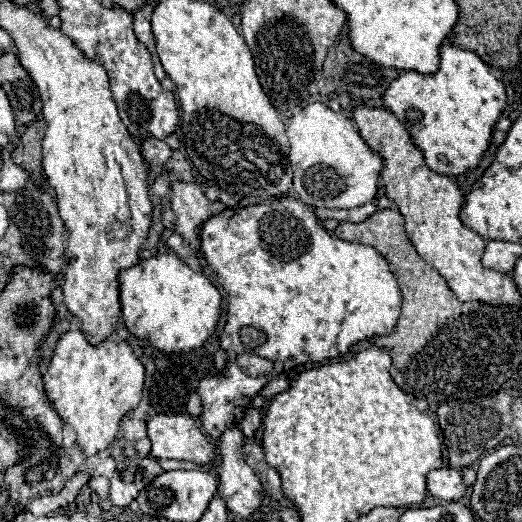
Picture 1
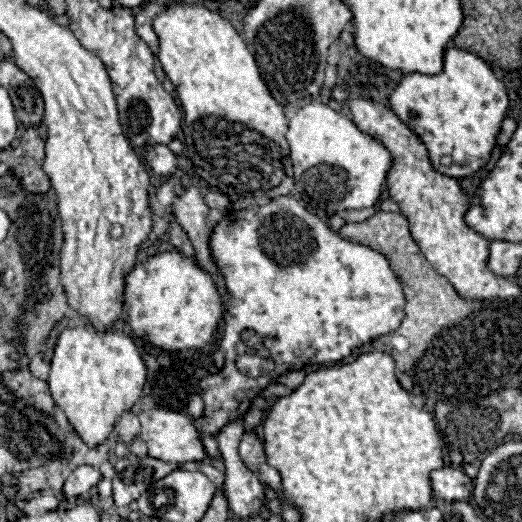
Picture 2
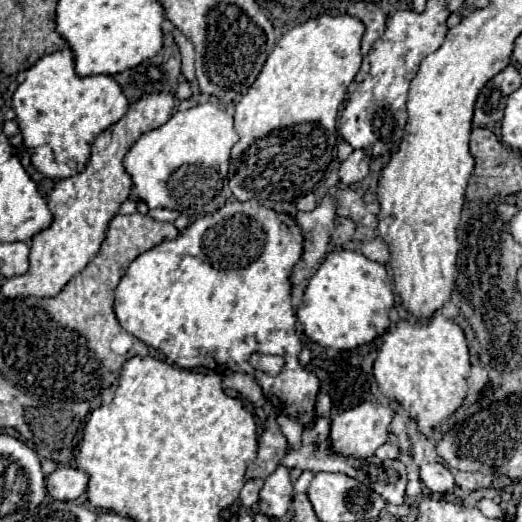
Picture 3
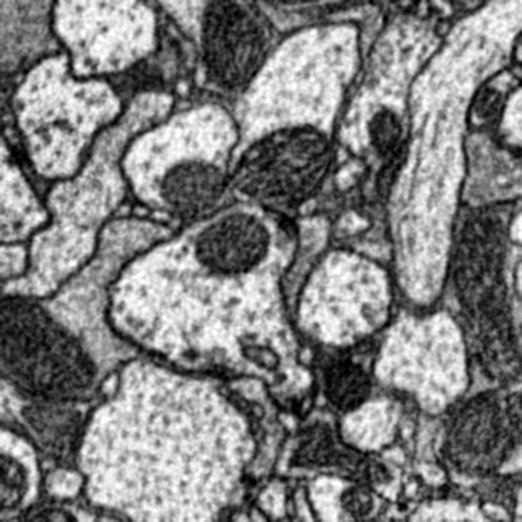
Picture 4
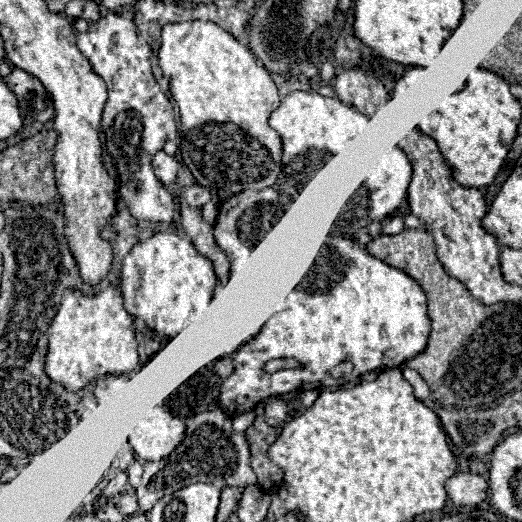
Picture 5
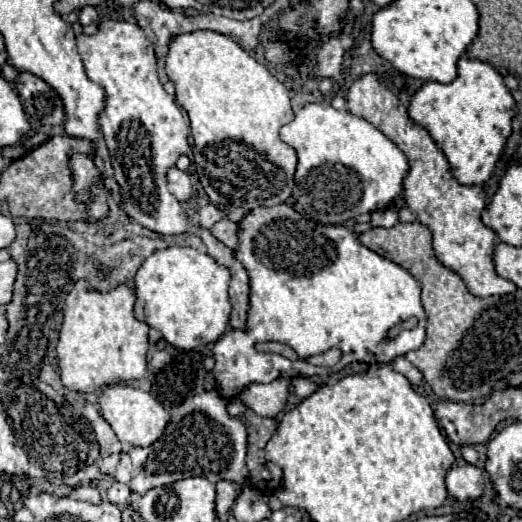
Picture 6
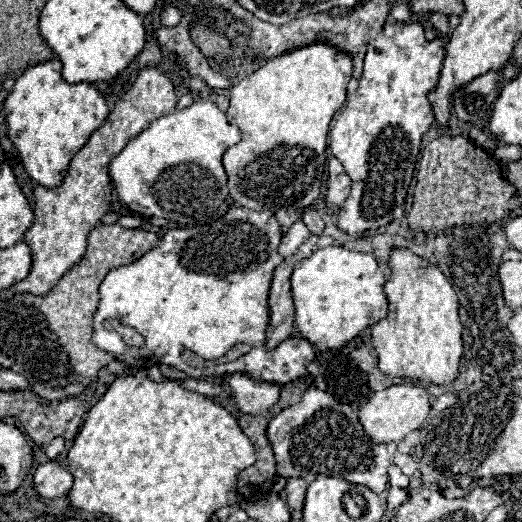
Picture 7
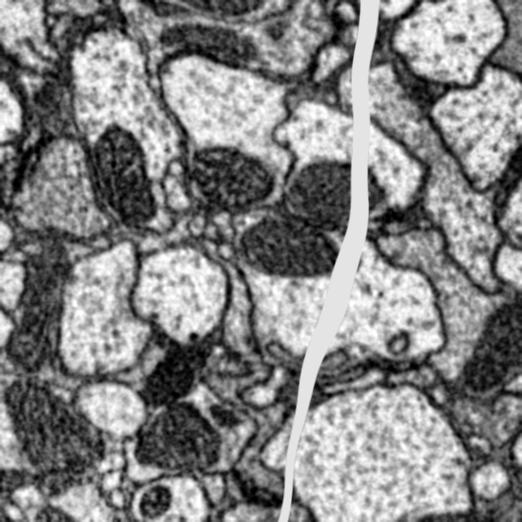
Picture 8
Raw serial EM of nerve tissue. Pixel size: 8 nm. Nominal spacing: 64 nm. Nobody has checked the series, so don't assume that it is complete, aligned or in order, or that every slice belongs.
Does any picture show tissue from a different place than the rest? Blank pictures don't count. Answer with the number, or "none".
none

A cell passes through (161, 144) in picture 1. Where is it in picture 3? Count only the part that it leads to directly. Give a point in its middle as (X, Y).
(355, 167)

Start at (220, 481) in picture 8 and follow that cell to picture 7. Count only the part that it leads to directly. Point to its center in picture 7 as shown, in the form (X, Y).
(295, 488)

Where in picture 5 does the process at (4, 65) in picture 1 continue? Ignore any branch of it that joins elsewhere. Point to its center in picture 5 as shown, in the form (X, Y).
(34, 102)

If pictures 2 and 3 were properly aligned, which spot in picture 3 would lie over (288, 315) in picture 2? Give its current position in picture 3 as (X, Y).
(233, 315)

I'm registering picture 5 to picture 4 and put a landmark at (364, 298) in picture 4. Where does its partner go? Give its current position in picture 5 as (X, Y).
(145, 285)

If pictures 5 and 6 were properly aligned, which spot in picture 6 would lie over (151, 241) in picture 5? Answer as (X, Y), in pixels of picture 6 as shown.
(165, 255)

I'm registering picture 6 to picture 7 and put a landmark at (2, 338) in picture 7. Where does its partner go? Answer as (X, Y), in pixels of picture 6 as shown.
(519, 338)

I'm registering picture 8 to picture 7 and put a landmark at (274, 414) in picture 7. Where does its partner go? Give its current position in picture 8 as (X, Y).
(239, 413)

